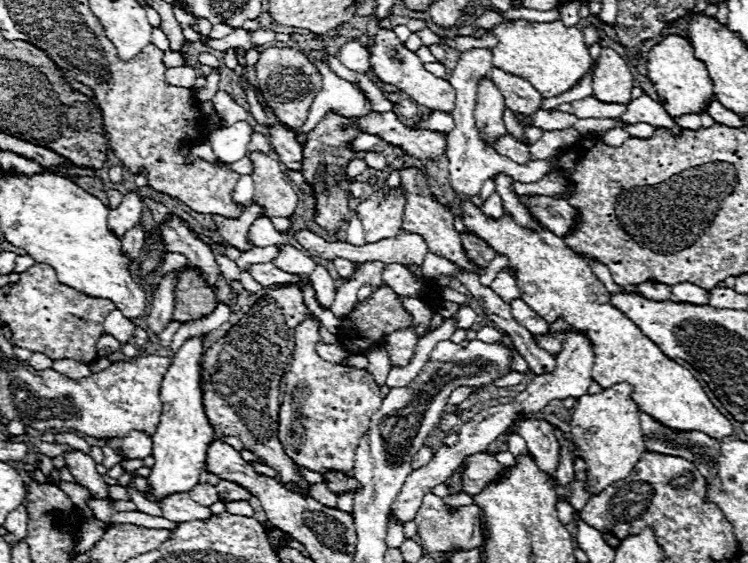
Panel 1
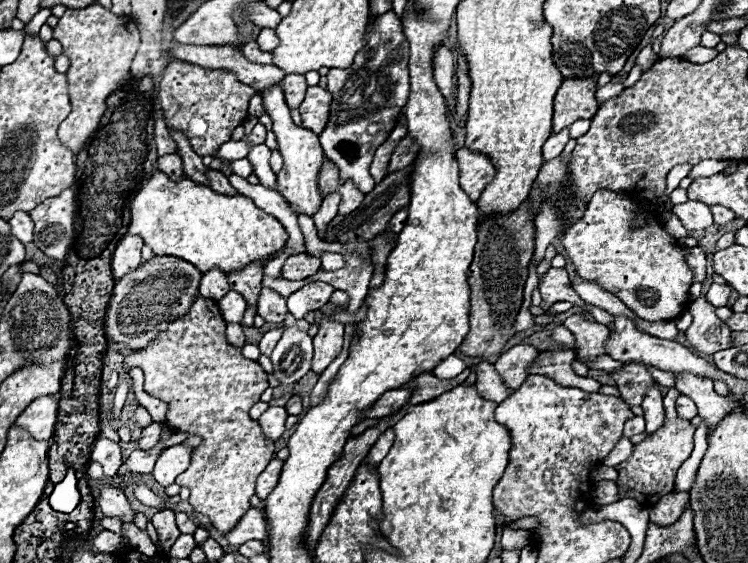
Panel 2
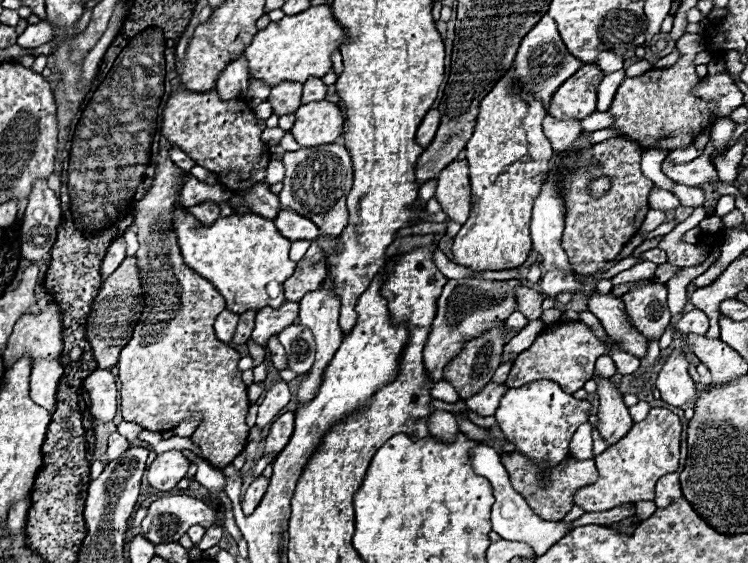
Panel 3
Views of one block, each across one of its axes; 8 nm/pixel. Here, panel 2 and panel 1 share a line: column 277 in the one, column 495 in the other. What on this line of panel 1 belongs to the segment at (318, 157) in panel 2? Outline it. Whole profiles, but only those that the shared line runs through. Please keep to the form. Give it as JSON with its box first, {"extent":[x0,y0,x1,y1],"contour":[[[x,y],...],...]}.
{"extent":[474,78,506,144],"contour":[[[482,78],[478,84],[476,92],[476,110],[474,110],[474,120],[480,130],[482,140],[488,144],[506,134],[504,122],[502,122],[502,110],[504,110],[504,98],[500,90],[492,84],[492,80]]]}

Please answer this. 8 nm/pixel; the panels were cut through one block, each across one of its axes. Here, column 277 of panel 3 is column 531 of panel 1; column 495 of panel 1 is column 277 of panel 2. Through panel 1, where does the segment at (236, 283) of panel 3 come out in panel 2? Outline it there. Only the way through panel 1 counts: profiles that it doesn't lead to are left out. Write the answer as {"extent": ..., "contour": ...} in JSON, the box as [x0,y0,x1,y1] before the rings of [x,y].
{"extent":[128,170,288,272],"contour":[[[154,170],[150,178],[142,180],[142,186],[130,194],[130,224],[128,234],[140,234],[144,238],[144,244],[148,244],[156,256],[176,256],[186,262],[192,262],[200,272],[206,272],[214,266],[218,266],[222,272],[240,270],[246,264],[254,260],[268,260],[276,250],[284,248],[288,240],[288,232],[284,226],[264,210],[260,210],[250,198],[238,194],[238,196],[224,196],[214,192],[208,186],[196,184],[188,176],[182,176],[178,182],[172,182],[164,172]]]}

